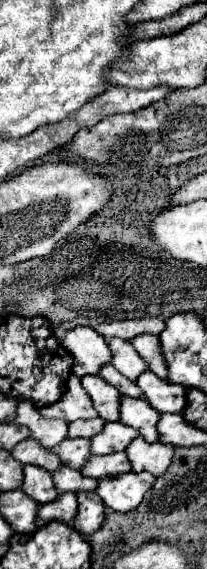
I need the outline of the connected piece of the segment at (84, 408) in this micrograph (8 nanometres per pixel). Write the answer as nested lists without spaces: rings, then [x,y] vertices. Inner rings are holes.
[[[73,374],[67,380],[65,396],[61,396],[61,400],[51,406],[39,408],[39,412],[45,418],[65,418],[69,422],[79,418],[97,418],[97,410],[93,408],[89,394],[85,392],[85,388],[81,388],[81,378]]]

